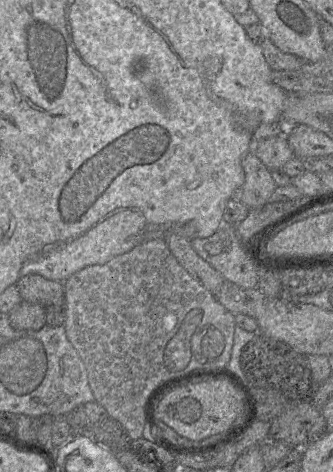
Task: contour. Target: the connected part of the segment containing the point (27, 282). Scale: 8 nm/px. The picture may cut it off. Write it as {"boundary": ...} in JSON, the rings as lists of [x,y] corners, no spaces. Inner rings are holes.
{"boundary":[[[29,274],[20,278],[17,287],[22,300],[48,306],[64,299],[64,284],[60,281],[48,280],[38,274]]]}

